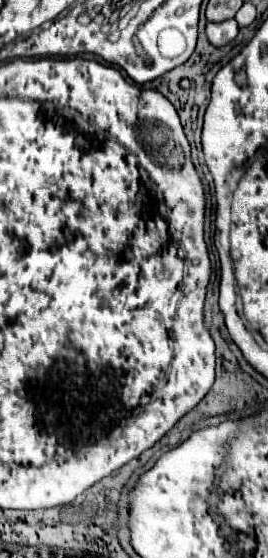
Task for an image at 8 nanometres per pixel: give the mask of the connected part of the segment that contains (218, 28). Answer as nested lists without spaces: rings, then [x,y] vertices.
[[[233,19],[223,23],[207,23],[207,39],[213,47],[225,47],[231,43],[239,33],[239,27]]]

